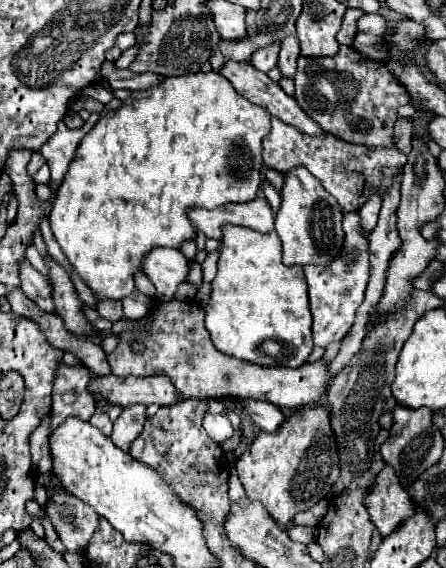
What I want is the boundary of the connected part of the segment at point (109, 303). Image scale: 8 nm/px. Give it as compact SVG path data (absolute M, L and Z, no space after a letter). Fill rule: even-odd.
M102 300L102 302L98 302L98 312L100 312L102 318L106 318L110 322L118 322L124 316L122 302L114 302L114 300Z

